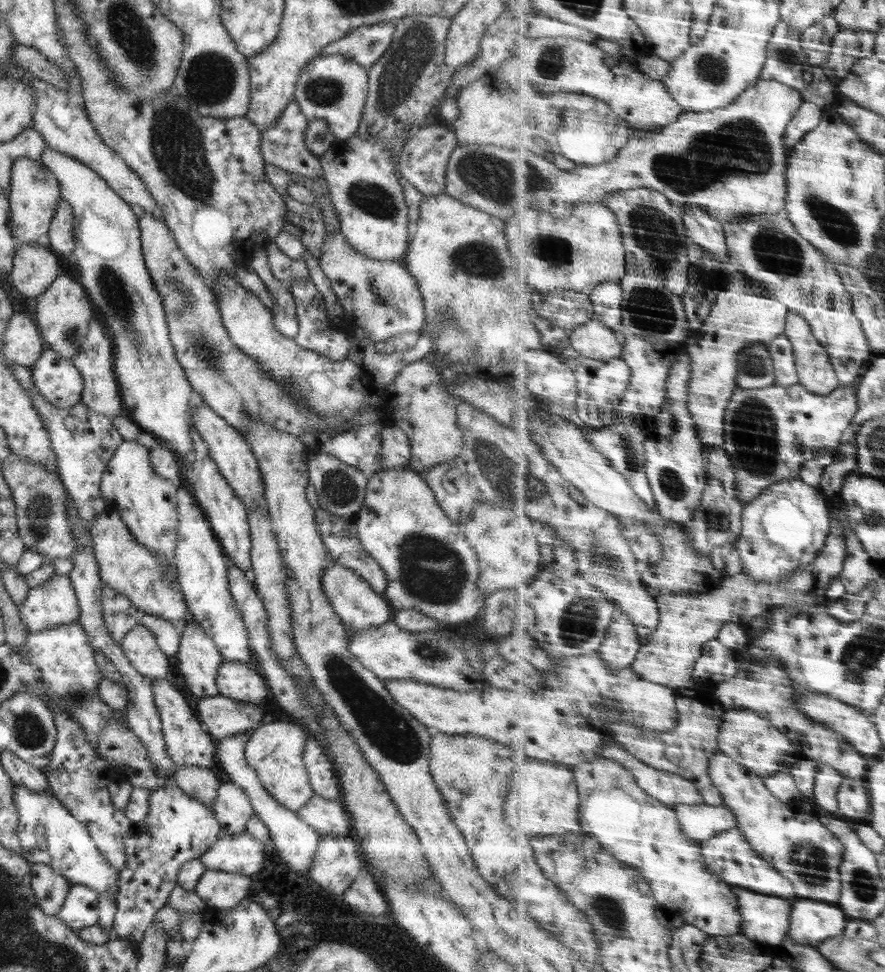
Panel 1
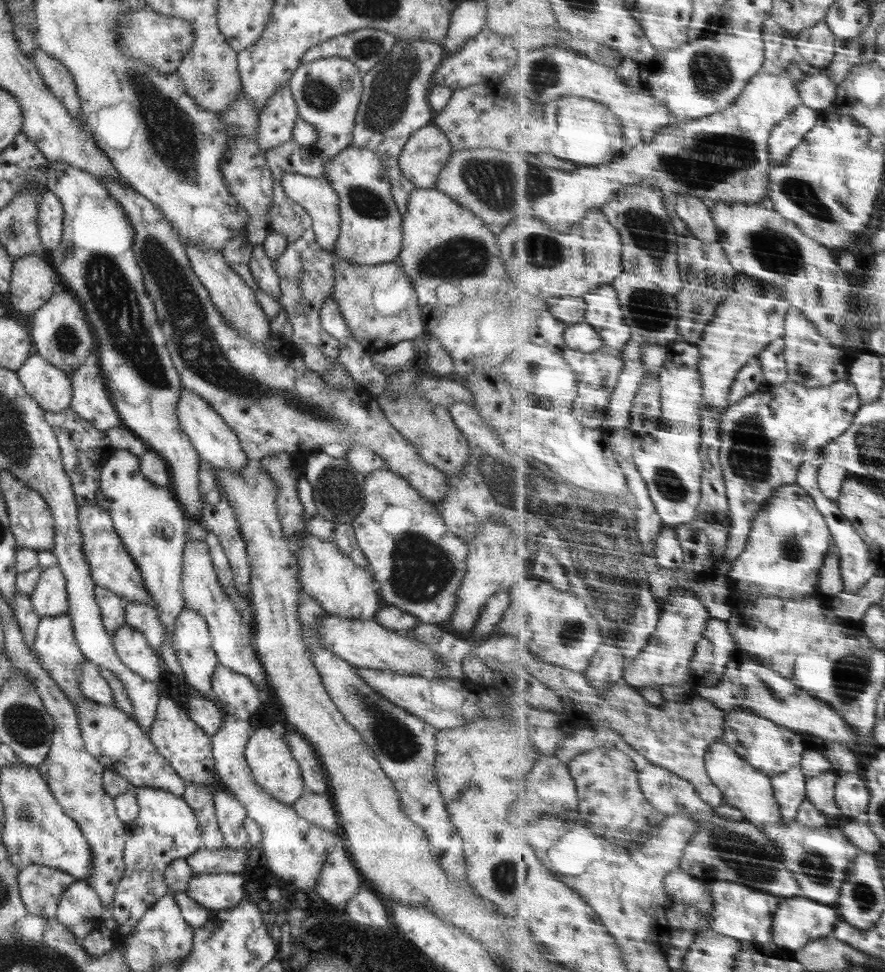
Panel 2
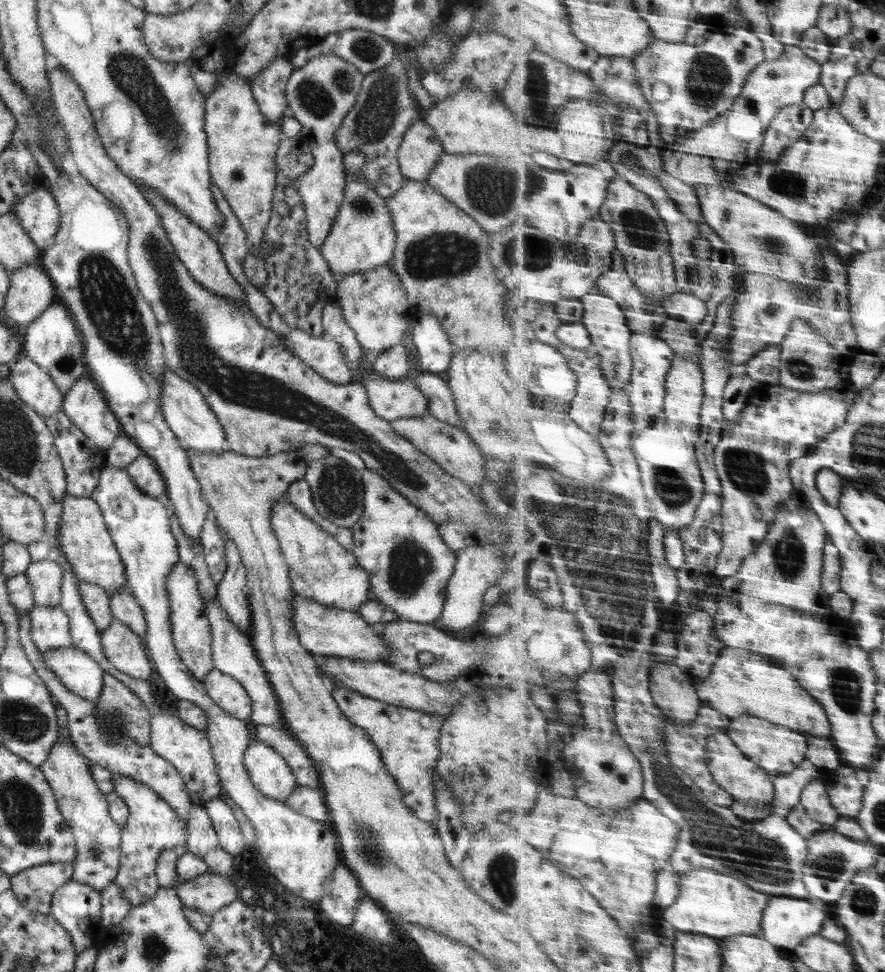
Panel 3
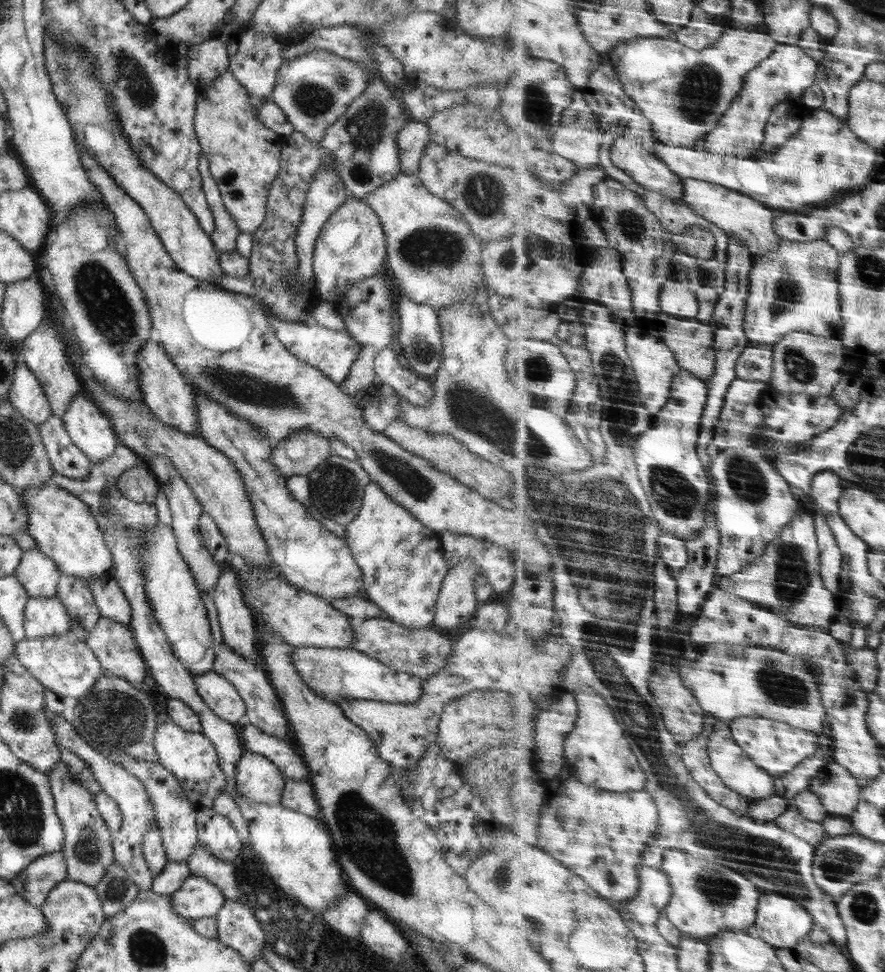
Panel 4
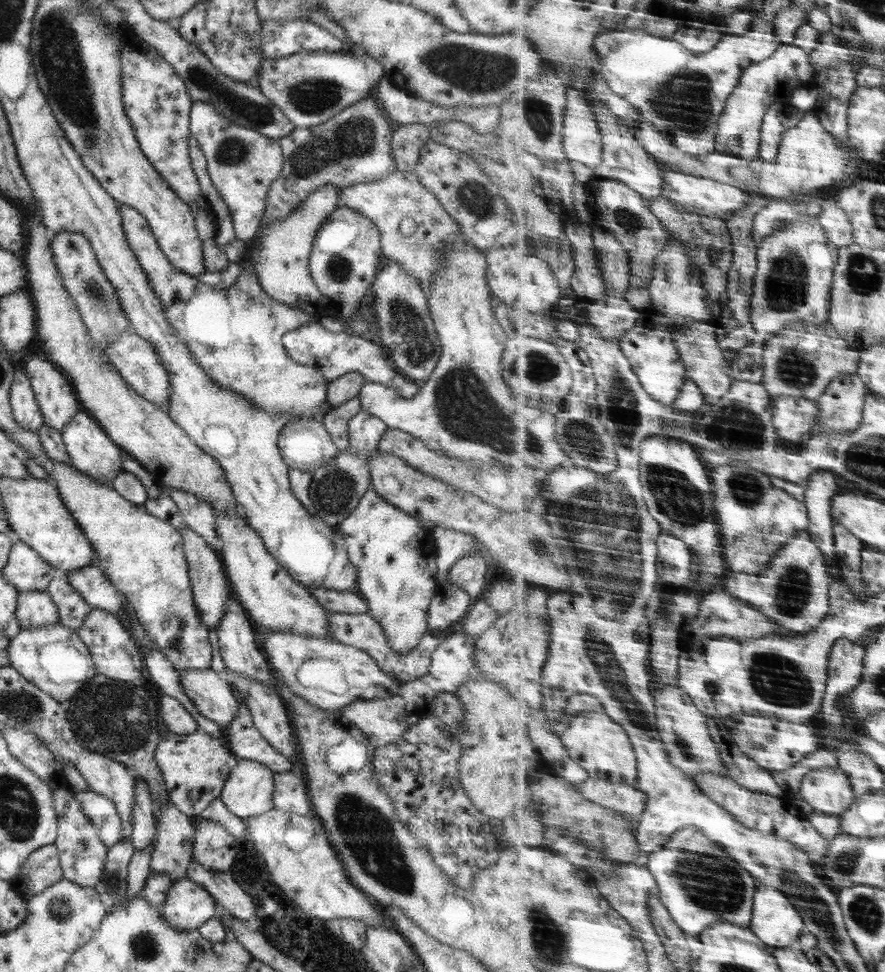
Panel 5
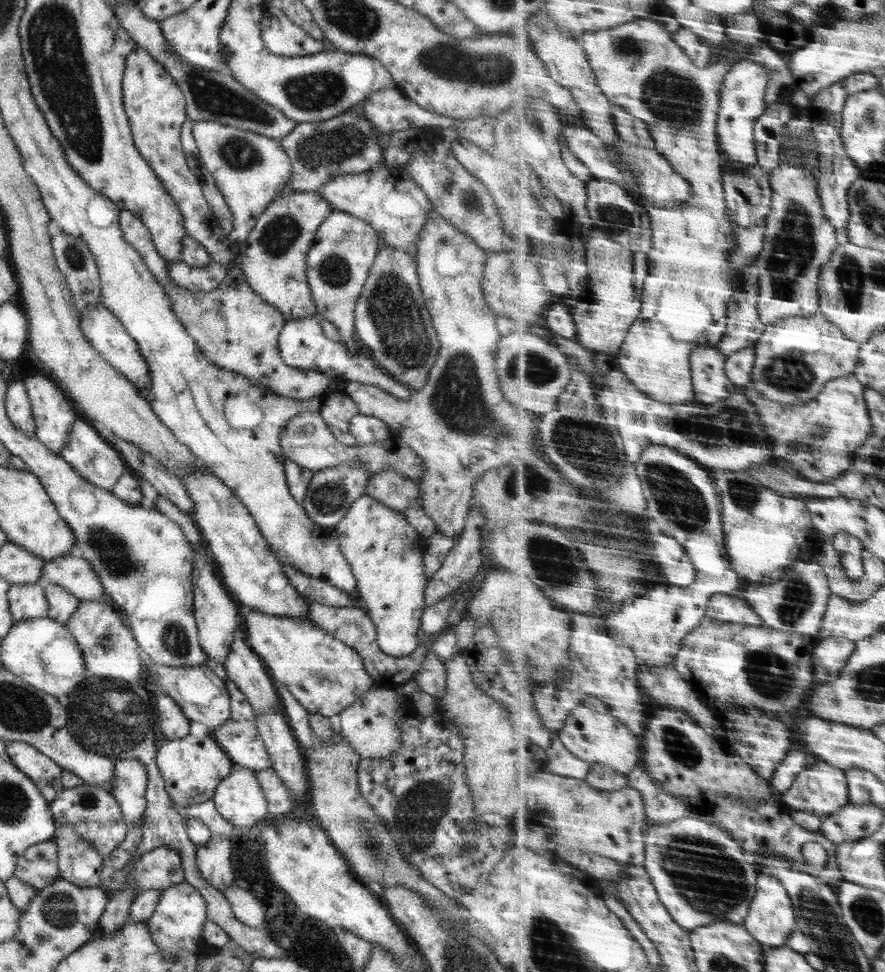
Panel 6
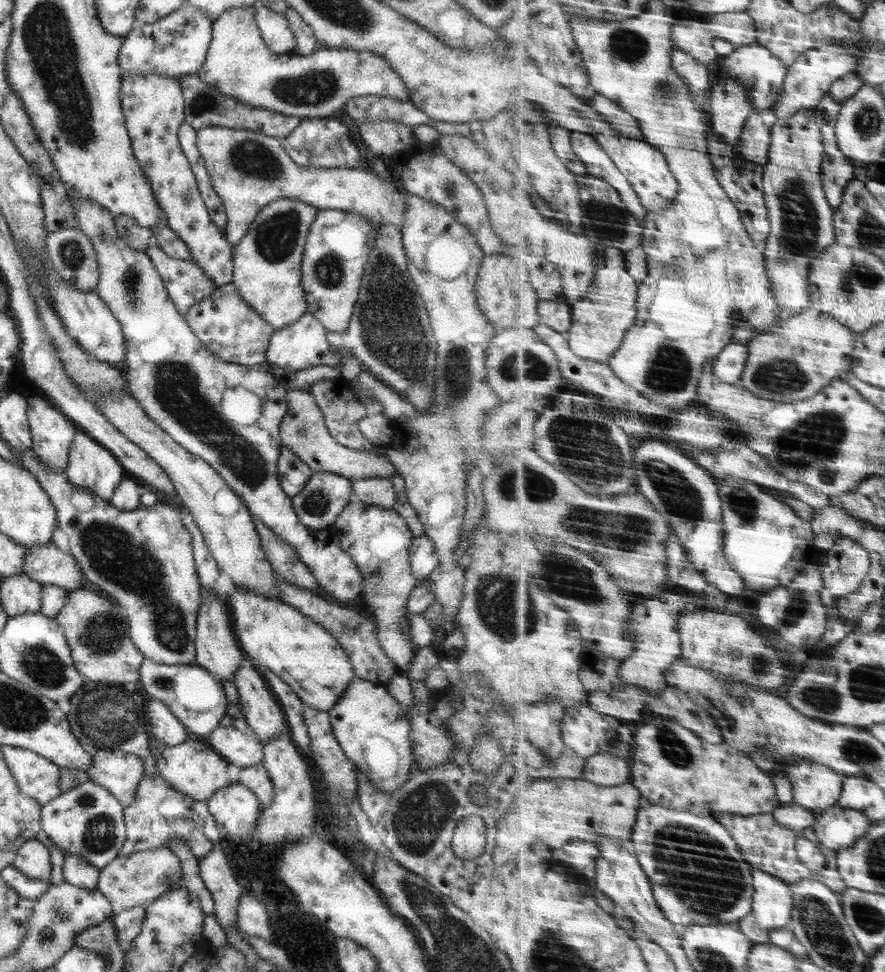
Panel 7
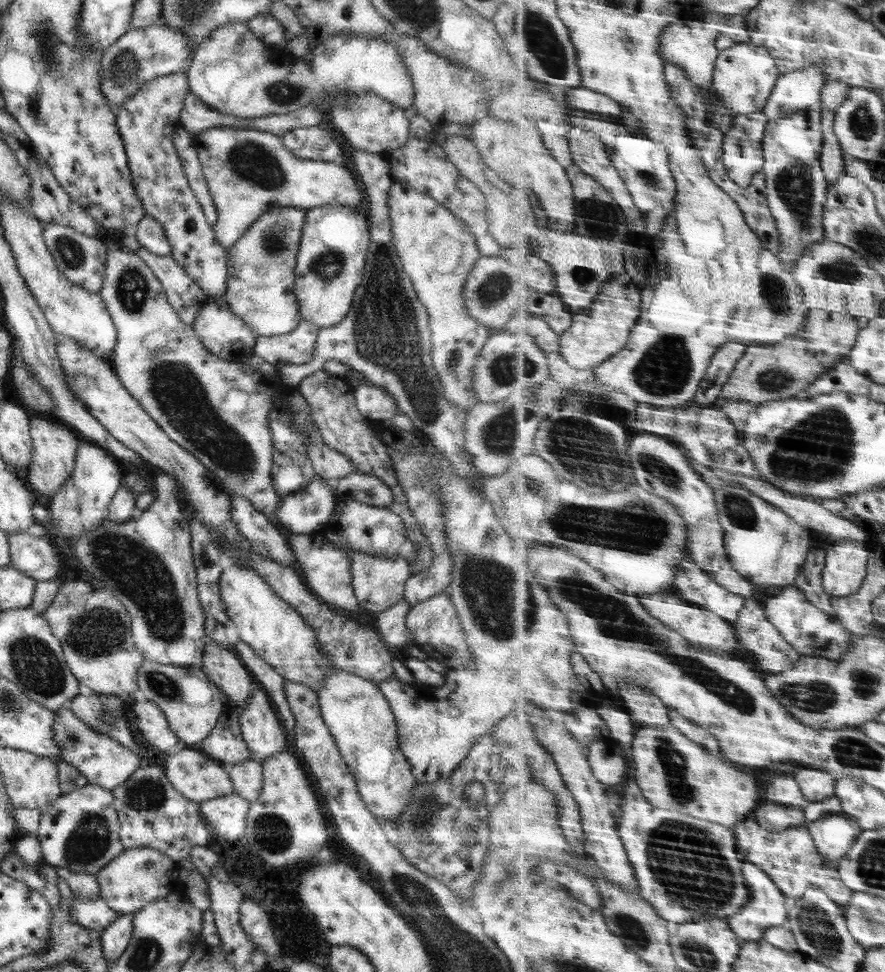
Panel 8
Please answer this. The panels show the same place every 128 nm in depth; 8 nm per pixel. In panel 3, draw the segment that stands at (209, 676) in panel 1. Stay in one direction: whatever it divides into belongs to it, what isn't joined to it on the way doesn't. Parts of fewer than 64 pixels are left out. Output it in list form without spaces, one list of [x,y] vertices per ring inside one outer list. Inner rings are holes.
[[[177,561],[168,572],[165,579],[165,592],[168,596],[169,622],[171,627],[172,644],[179,660],[189,669],[192,677],[200,683],[212,669],[211,635],[206,617],[205,604],[202,603],[196,589],[196,578],[193,569]]]

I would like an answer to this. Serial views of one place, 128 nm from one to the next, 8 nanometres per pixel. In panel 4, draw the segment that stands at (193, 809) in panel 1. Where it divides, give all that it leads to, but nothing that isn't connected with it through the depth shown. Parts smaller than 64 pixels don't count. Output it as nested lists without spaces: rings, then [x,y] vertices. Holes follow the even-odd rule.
[[[49,714],[48,723],[52,728],[57,746],[76,754],[86,766],[89,767],[93,778],[99,783],[100,791],[109,796],[117,805],[121,813],[121,824],[119,830],[111,837],[111,849],[113,850],[113,861],[121,870],[127,874],[130,882],[139,892],[149,891],[152,876],[147,869],[147,863],[141,857],[141,844],[144,834],[149,827],[156,827],[153,816],[153,802],[148,799],[147,793],[140,782],[131,776],[124,768],[113,759],[92,749],[74,730],[73,727],[63,719]]]

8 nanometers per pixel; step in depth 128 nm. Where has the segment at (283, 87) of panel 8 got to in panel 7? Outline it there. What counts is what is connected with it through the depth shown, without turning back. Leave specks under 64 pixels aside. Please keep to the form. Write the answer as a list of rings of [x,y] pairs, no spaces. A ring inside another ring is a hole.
[[[256,6],[228,8],[213,21],[205,60],[194,72],[201,82],[253,108],[301,118],[328,117],[354,96],[408,99],[400,76],[375,53],[331,47],[316,47],[304,56],[269,51],[255,23]]]

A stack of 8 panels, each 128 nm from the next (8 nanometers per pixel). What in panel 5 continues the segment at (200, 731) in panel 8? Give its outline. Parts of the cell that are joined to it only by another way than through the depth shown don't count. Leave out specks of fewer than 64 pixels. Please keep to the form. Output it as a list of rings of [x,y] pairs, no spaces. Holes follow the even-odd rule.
[[[181,669],[178,672],[181,692],[189,698],[198,714],[221,728],[233,720],[237,703],[231,686],[209,669]]]

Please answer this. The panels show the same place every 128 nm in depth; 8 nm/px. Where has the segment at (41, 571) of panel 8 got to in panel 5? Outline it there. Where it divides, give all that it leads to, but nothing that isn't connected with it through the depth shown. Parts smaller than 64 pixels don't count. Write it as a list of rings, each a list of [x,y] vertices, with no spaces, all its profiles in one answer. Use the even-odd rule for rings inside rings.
[[[95,563],[64,572],[66,581],[93,609],[122,616],[123,600]]]

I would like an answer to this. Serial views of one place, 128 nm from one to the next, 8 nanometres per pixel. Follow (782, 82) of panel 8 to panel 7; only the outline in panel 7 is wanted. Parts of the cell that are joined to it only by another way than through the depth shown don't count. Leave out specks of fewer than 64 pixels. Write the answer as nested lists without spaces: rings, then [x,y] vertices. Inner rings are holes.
[[[837,46],[814,47],[804,52],[793,66],[789,66],[783,92],[773,107],[778,118],[787,119],[803,108],[815,108],[829,94],[832,84],[841,76],[853,73],[857,65],[858,54],[856,52],[846,51],[845,48]]]

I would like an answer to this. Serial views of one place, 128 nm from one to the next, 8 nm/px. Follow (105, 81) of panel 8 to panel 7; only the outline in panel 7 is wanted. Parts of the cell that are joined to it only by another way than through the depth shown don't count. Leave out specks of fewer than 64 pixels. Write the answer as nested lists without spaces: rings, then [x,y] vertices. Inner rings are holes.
[[[183,3],[154,24],[144,24],[135,20],[129,33],[122,40],[117,55],[120,65],[118,76],[126,74],[148,75],[176,78],[180,74],[192,74],[203,64],[208,42],[211,40],[211,24],[207,15],[190,4]]]

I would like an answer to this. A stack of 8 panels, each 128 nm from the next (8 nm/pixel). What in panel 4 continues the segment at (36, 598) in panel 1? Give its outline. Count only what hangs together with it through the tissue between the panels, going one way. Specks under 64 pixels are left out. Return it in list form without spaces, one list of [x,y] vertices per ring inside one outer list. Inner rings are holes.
[[[29,549],[22,551],[13,575],[29,597],[53,598],[61,572],[49,557],[37,549]]]

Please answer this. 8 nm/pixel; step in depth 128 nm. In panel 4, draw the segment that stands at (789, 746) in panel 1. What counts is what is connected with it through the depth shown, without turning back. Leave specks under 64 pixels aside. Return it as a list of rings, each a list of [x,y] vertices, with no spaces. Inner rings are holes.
[[[741,717],[733,719],[729,726],[732,728],[737,744],[740,744],[741,748],[744,748],[745,752],[748,752],[748,755],[761,768],[774,776],[791,772],[800,762],[818,754],[822,749],[823,742],[827,739],[826,736],[816,732],[765,717]],[[819,740],[823,740],[823,742],[819,742]]]

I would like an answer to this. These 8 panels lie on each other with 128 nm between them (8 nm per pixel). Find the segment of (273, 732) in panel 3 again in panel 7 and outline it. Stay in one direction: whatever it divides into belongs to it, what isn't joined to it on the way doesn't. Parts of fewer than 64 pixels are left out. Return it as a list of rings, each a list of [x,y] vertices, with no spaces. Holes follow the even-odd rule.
[[[229,701],[225,714],[208,734],[207,744],[225,762],[248,767],[262,762],[262,746],[245,722],[240,702]]]

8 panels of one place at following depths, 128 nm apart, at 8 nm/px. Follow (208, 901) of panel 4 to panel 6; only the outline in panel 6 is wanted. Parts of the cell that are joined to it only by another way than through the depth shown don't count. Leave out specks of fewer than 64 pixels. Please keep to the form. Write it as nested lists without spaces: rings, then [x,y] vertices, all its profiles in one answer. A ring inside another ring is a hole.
[[[185,882],[169,887],[159,894],[153,914],[146,921],[153,944],[164,954],[194,954],[203,924],[207,921],[205,901]]]

